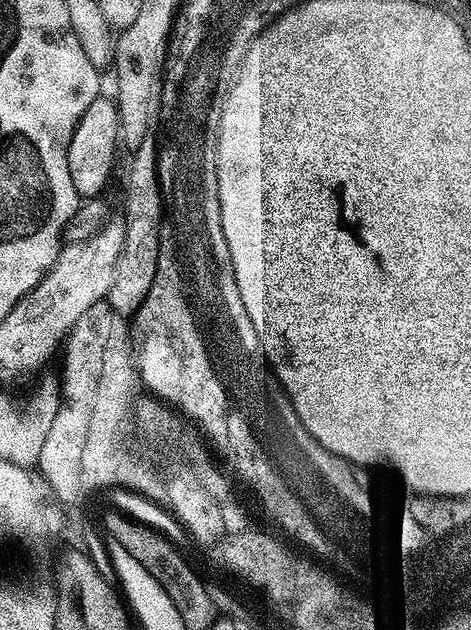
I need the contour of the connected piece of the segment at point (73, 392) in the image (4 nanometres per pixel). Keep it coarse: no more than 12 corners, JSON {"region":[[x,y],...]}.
{"region":[[69,333],[36,463],[60,504],[126,488],[161,505],[166,449],[196,447],[137,365]]}

